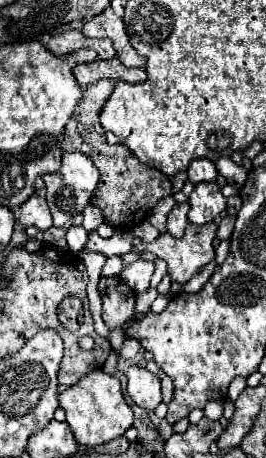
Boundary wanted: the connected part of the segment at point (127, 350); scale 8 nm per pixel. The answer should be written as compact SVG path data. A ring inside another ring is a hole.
M126 337L126 341L124 341L124 345L118 349L118 351L114 351L118 357L124 357L124 359L132 359L132 357L136 357L138 353L140 353L140 349L142 349L142 345L136 341L136 339L132 339L132 337Z

